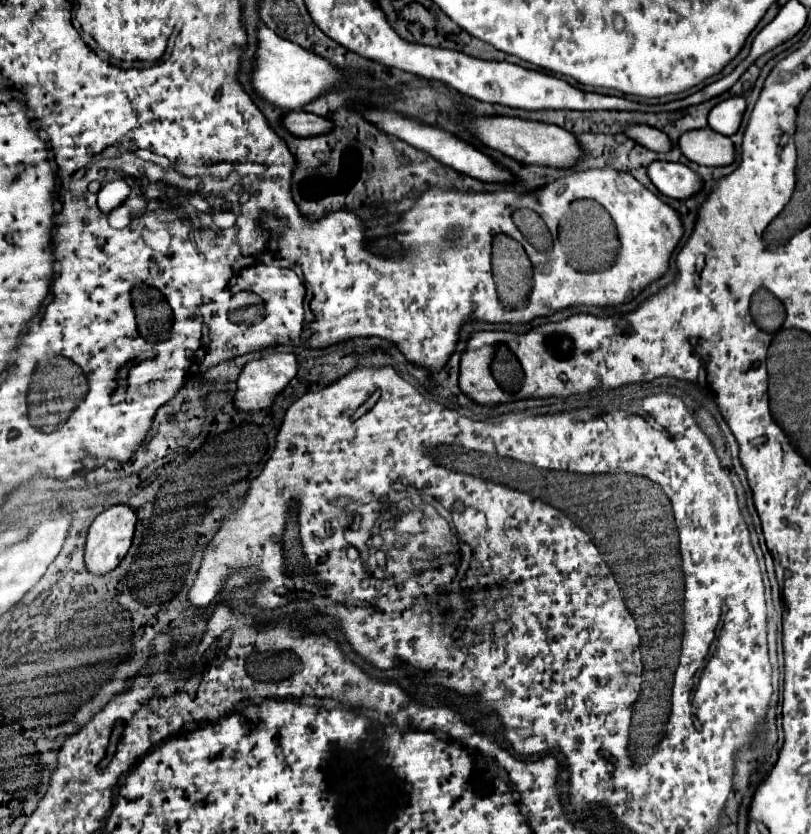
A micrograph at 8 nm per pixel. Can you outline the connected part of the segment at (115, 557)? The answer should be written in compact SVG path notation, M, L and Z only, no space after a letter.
M112 506L102 512L90 526L86 538L84 564L88 572L114 570L126 556L136 526L136 514L128 506Z

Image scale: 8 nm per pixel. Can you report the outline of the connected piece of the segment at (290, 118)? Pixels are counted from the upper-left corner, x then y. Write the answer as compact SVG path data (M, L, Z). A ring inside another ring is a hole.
M304 110L286 112L286 116L282 118L282 124L294 136L318 136L318 134L326 134L328 130L332 130L330 120L320 118L316 114L308 114Z

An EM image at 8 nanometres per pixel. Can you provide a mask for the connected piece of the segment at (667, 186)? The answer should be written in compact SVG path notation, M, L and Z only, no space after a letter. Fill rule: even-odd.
M652 162L648 176L654 186L668 198L686 200L702 190L702 178L684 164L674 162Z

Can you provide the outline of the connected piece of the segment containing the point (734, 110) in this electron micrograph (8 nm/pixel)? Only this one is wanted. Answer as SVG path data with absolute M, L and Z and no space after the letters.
M742 96L728 98L716 104L708 114L708 126L724 136L732 136L738 132L742 116L746 110L746 100Z

